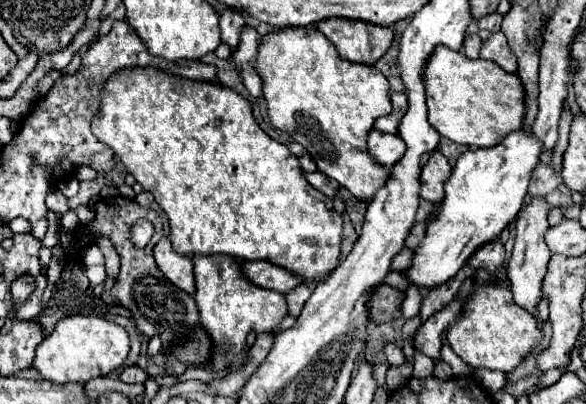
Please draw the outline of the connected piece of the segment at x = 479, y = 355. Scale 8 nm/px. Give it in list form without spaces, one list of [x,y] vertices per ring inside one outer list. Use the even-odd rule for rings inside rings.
[[[467,279],[459,289],[459,297],[463,303],[461,317],[447,329],[447,341],[451,349],[471,367],[513,371],[531,351],[531,347],[543,339],[537,319],[513,301],[509,287]]]

